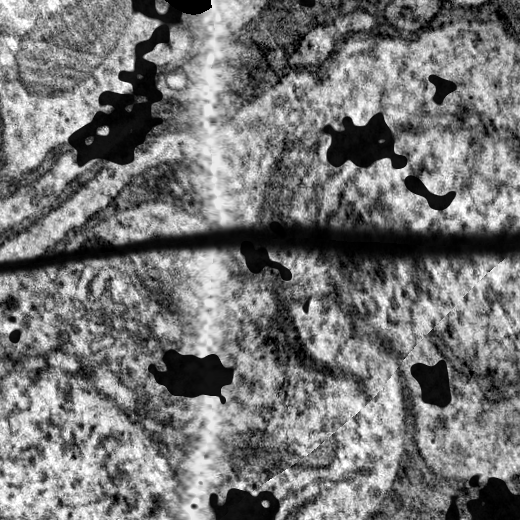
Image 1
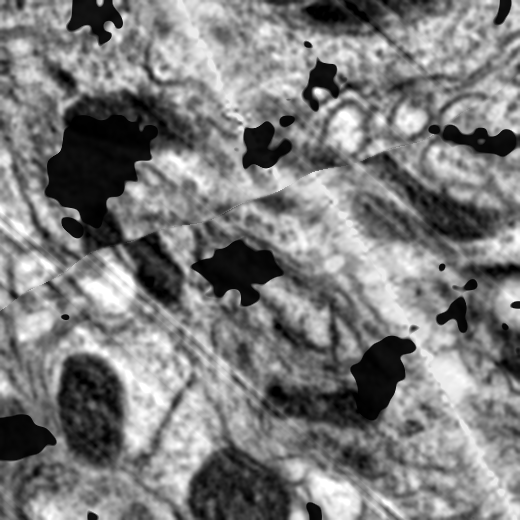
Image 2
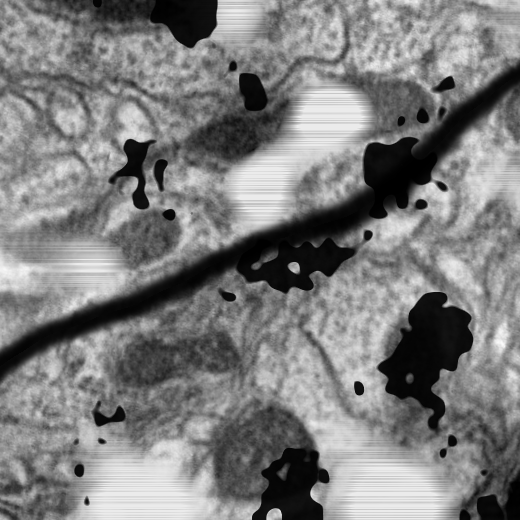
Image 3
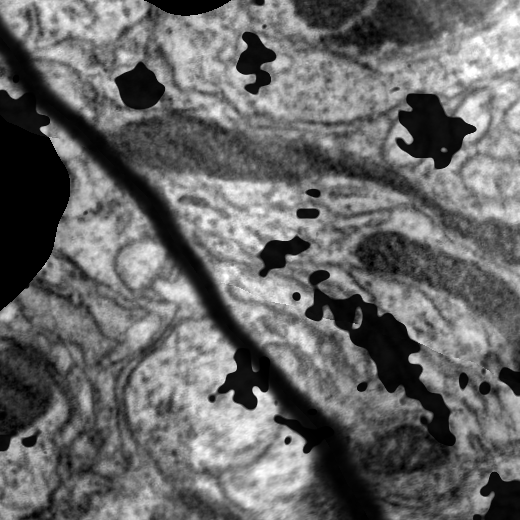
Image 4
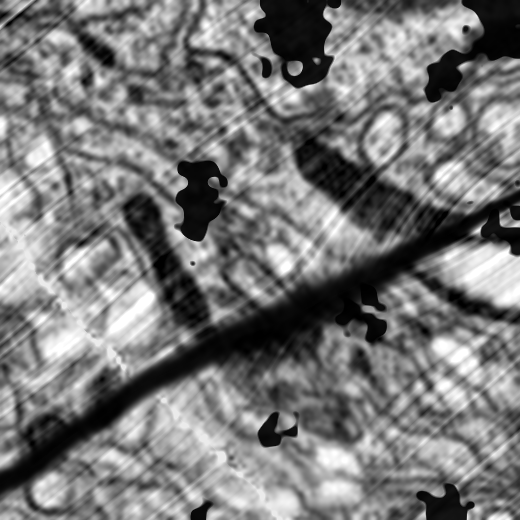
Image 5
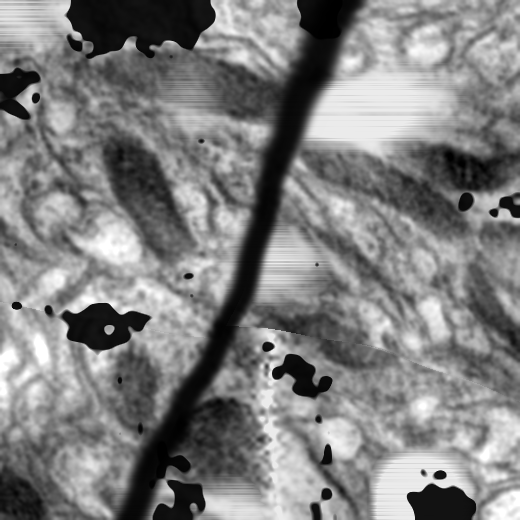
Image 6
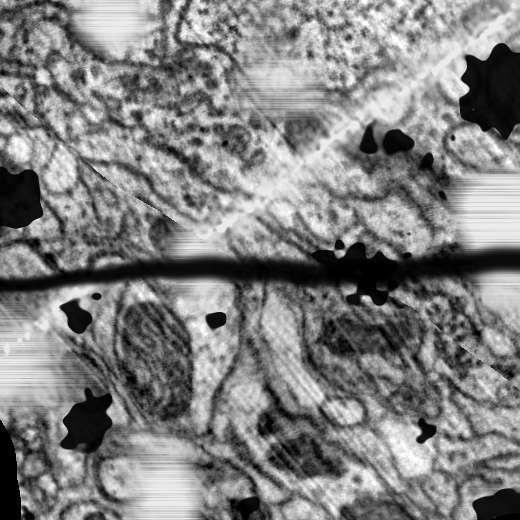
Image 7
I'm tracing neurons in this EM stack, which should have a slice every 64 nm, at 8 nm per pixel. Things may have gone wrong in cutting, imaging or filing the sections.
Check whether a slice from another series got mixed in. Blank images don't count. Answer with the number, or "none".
1

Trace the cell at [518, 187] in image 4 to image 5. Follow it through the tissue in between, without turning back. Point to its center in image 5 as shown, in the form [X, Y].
[452, 178]

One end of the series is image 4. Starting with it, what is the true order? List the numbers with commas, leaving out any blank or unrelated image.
4, 6, 3, 2, 7, 5

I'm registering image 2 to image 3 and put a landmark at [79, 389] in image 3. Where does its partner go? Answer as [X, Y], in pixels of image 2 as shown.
[423, 431]

